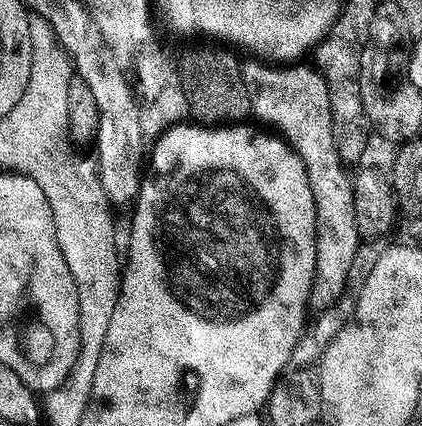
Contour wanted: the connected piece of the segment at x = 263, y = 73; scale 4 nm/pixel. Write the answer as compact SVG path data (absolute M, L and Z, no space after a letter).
M245 62L240 69L250 93L252 115L269 123L266 125L275 129L280 138L294 149L294 153L298 153L316 198L316 272L308 302L316 309L331 307L344 291L350 264L354 262L354 253L360 248L362 240L358 233L358 221L354 221L356 191L352 188L353 176L340 160L334 141L330 93L315 66L252 62L256 63Z

